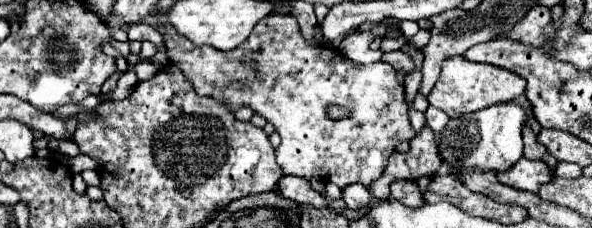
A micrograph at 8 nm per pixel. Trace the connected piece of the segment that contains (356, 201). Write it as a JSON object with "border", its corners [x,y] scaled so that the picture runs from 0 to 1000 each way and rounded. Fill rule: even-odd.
{"border":[[[598,803],[598,811],[588,811],[584,829],[578,829],[578,873],[584,882],[588,917],[598,917],[598,925],[601,925],[601,917],[608,917],[608,908],[625,899],[628,855],[625,855],[625,838],[622,838],[615,811]]]}

